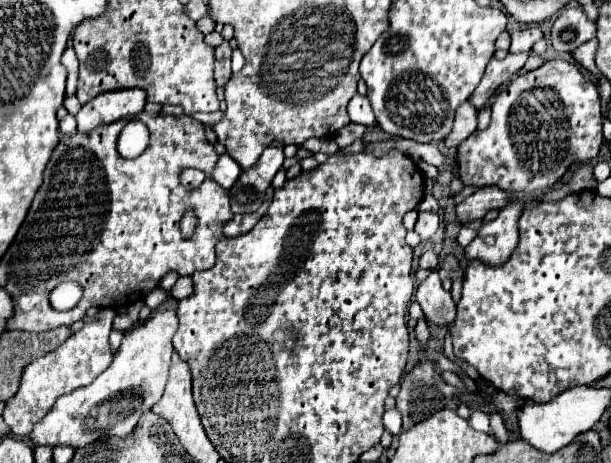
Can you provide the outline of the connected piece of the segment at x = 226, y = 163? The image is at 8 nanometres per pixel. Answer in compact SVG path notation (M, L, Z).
M222 154L220 160L216 162L214 170L210 172L210 178L212 178L218 186L222 186L224 190L230 190L232 184L238 180L240 172L242 172L242 168L238 166L238 162L234 162L228 154Z

